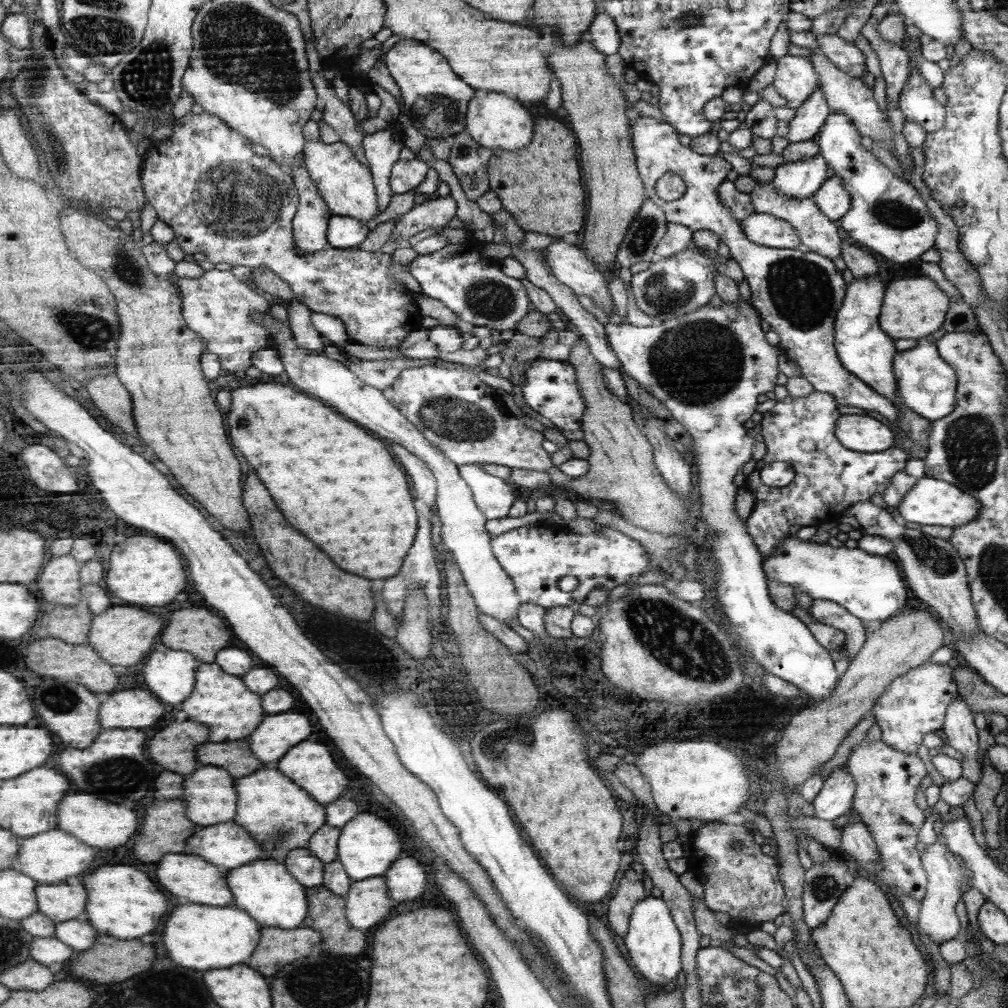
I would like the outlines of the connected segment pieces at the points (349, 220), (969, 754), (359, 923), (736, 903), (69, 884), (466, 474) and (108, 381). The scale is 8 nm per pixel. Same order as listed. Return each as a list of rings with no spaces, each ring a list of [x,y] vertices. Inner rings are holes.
[[[332,215],[329,220],[328,241],[334,248],[358,247],[371,230],[350,216]]]
[[[957,696],[949,704],[942,729],[948,737],[948,746],[962,754],[962,778],[978,785],[983,772],[983,765],[978,759],[978,728],[974,725],[970,707],[961,696]]]
[[[384,876],[352,881],[345,896],[348,919],[358,930],[368,930],[388,920],[392,898]]]
[[[720,821],[703,824],[694,833],[691,841],[691,852],[686,856],[689,860],[690,870],[696,874],[704,884],[705,904],[714,912],[726,912],[734,922],[746,920],[751,922],[751,927],[755,927],[757,922],[774,920],[776,916],[784,914],[782,906],[782,884],[776,880],[778,878],[778,865],[770,856],[762,854],[760,846],[754,842],[752,834],[743,825],[724,824]],[[733,842],[742,842],[741,847],[734,847]]]
[[[78,878],[60,884],[37,883],[36,893],[41,913],[55,923],[78,918],[88,906],[88,890]]]
[[[480,465],[459,467],[461,477],[470,485],[473,500],[487,520],[508,518],[516,500],[510,481],[488,474]]]
[[[116,374],[110,376],[96,376],[94,380],[88,380],[86,384],[92,406],[98,406],[100,412],[116,426],[120,426],[124,432],[136,436],[134,418],[132,418],[132,402],[130,394],[124,388],[124,384],[118,380]]]

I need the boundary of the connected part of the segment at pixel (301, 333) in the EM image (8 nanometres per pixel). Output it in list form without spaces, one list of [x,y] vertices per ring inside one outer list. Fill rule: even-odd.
[[[292,298],[285,306],[289,327],[298,346],[309,351],[323,352],[326,341],[320,332],[314,328],[311,321],[313,312],[306,306],[306,303],[300,302],[298,298]]]

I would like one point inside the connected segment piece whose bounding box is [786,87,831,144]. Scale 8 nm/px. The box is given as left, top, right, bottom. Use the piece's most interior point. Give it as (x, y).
(810, 117)

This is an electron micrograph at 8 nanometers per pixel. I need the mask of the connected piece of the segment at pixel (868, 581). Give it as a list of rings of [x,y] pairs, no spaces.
[[[792,536],[764,558],[764,570],[769,580],[789,584],[794,590],[798,588],[813,599],[836,602],[863,621],[890,619],[900,613],[908,600],[906,582],[900,566],[892,562],[892,557],[874,556],[858,547],[834,548]]]

